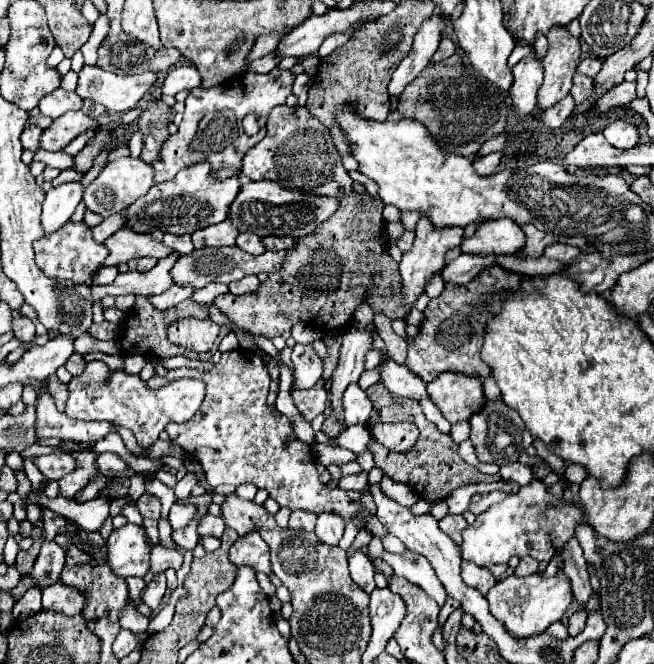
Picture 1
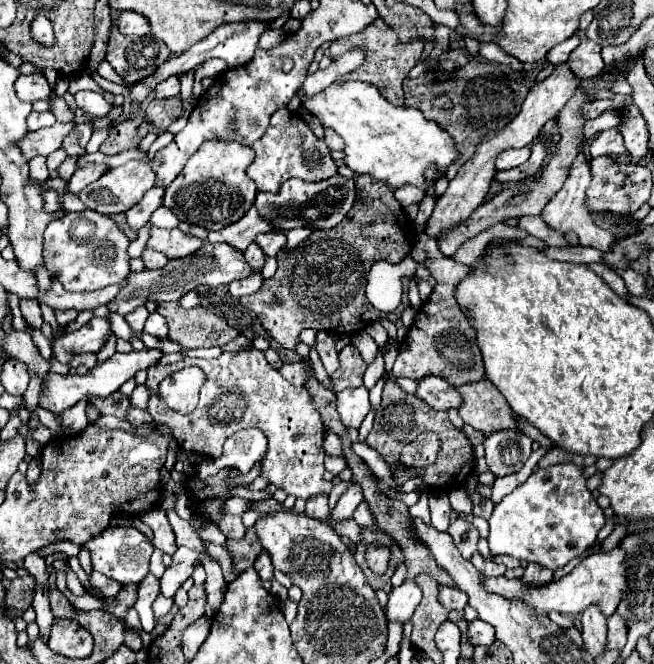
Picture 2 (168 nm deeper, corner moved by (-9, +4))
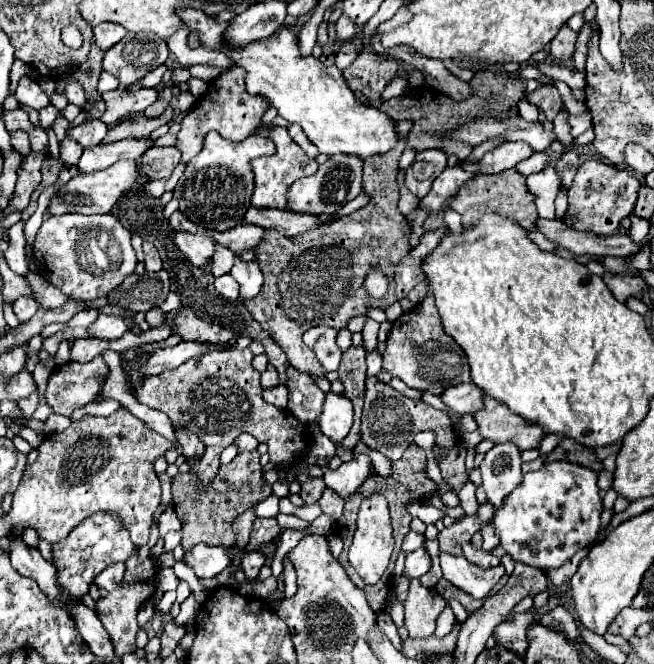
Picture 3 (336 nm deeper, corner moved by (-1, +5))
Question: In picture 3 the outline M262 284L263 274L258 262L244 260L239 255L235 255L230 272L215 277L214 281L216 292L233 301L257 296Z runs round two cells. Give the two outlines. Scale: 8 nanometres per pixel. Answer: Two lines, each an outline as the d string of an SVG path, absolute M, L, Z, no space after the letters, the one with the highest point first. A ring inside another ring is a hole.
M235 255L234 264L229 274L238 281L240 286L239 299L246 299L257 296L263 284L263 274L258 262L247 261L239 255Z
M228 274L215 277L214 286L217 293L220 293L222 297L236 301L240 296L240 286L235 278Z

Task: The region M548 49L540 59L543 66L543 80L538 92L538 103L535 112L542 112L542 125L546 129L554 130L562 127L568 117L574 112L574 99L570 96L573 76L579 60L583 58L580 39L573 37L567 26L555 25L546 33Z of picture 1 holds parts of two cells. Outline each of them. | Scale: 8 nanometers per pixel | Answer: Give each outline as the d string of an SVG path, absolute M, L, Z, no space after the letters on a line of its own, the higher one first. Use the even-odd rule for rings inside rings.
M556 24L551 27L546 39L548 49L540 59L544 76L535 112L548 111L570 94L574 73L579 60L583 58L580 39L573 37L567 26Z
M567 94L565 98L559 100L548 111L542 112L543 127L550 130L559 129L568 120L568 117L572 115L575 106L574 99L571 98L570 94Z

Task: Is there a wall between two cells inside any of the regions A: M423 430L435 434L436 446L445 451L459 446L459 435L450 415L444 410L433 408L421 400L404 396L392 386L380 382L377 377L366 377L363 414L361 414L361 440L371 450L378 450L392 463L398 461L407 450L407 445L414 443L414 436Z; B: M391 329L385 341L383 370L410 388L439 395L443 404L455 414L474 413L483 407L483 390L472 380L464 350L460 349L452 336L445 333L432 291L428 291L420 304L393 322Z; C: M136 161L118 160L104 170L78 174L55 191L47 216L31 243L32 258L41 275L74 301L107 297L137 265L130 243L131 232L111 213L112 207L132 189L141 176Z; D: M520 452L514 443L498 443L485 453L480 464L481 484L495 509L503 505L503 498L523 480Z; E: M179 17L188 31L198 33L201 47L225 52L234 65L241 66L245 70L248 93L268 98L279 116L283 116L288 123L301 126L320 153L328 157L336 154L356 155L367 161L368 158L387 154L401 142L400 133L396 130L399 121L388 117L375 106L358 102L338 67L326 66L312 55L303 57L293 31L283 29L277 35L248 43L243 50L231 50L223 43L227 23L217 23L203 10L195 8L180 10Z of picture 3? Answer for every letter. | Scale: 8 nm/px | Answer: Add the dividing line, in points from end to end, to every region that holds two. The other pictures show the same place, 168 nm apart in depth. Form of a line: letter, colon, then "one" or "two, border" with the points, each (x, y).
A: one
B: two, border (472, 381), (449, 385), (439, 395)
C: two, border (110, 213), (80, 214), (66, 212), (48, 215)
D: one
E: one

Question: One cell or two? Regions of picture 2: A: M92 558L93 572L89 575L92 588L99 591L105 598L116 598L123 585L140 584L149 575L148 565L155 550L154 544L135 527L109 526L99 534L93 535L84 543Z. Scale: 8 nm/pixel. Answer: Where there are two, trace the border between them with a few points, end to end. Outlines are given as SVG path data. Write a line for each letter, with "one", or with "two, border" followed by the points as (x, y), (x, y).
A: two, border (93, 571), (96, 570), (108, 577), (113, 577), (122, 585)

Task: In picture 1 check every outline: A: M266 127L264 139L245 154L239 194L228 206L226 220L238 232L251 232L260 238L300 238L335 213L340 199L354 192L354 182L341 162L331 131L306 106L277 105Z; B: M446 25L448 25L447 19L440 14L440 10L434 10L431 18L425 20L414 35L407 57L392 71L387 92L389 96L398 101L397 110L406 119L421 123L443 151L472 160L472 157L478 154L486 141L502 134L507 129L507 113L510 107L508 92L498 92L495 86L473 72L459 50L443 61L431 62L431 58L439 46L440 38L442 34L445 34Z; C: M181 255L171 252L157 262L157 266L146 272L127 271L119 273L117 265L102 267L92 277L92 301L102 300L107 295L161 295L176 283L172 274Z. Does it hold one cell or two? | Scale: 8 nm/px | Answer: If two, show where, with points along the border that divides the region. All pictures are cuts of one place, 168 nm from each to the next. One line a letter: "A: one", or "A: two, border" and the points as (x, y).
A: two, border (243, 178), (274, 180), (291, 191), (333, 196), (339, 200)
B: two, border (430, 62), (404, 87), (398, 100)
C: two, border (119, 273), (109, 284), (92, 286)

